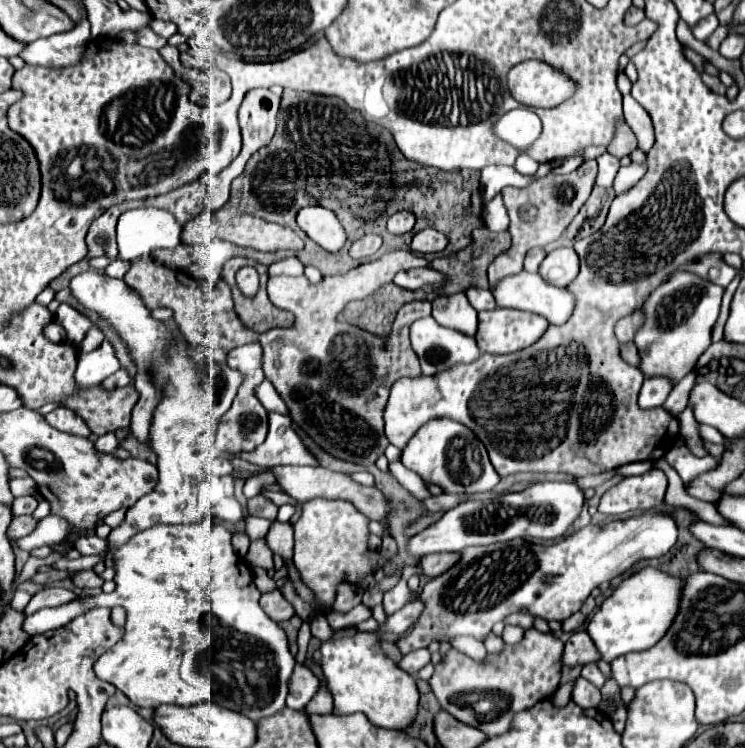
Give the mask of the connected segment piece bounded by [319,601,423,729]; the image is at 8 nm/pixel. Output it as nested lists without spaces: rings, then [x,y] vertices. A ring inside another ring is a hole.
[[[413,601],[405,605],[401,611],[387,617],[383,625],[379,625],[377,633],[363,633],[357,631],[351,637],[341,639],[327,639],[321,643],[321,669],[327,681],[327,689],[333,695],[333,713],[337,715],[351,715],[351,713],[365,713],[369,721],[383,729],[405,729],[417,713],[419,691],[415,679],[401,671],[383,651],[381,641],[383,633],[401,635],[405,633],[423,611],[421,601]]]

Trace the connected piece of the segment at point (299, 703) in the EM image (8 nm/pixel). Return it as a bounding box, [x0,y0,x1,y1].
[287,665,321,709]

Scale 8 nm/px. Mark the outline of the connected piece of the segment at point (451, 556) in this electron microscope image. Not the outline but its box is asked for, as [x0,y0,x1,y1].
[419,553,459,577]

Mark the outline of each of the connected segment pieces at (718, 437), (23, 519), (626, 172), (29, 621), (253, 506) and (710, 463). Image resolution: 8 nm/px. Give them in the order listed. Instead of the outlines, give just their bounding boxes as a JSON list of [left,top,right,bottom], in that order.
[[699,425,723,443],[9,515,35,539],[613,163,647,193],[23,599,87,637],[247,495,279,521],[665,447,719,483]]

